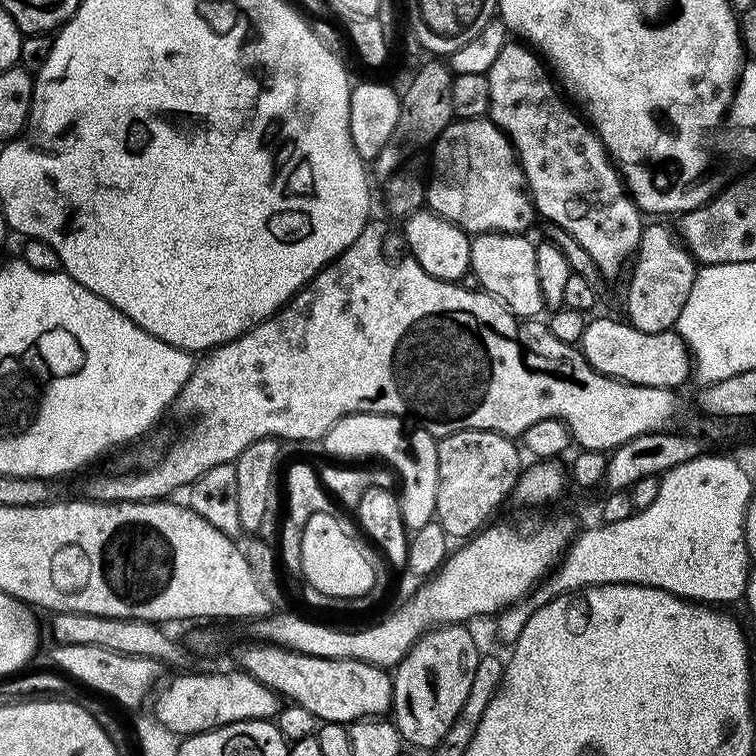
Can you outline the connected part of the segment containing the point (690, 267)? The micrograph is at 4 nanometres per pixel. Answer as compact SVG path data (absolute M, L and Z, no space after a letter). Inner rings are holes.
M652 222L640 233L640 247L634 253L631 265L632 277L628 280L627 323L646 334L658 334L675 329L678 314L690 298L690 286L694 286L697 263L684 246L677 229L668 222ZM636 260L636 265L635 264Z

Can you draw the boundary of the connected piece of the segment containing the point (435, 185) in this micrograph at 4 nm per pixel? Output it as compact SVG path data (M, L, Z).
M491 119L456 120L436 139L430 155L430 179L428 181L427 207L442 218L454 222L469 234L481 232L519 232L527 233L532 219L538 213L528 186L524 182L524 172L516 156L512 143L497 124Z

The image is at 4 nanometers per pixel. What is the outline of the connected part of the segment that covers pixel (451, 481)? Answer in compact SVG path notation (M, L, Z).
M458 430L454 434L449 436L441 436L436 442L436 453L438 454L438 494L436 495L436 515L434 517L435 523L442 526L442 530L450 538L456 538L456 536L464 536L460 538L471 538L481 531L493 519L492 516L500 507L504 504L504 499L511 497L516 491L516 483L520 480L520 474L522 471L522 463L520 464L520 452L521 449L516 449L517 441L510 436L504 436L501 432L491 432L490 430Z

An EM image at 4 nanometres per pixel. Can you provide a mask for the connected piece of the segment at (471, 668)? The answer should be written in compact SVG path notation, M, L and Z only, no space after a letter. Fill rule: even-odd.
M441 625L421 636L393 671L392 720L405 743L435 749L469 697L482 652L467 625Z

